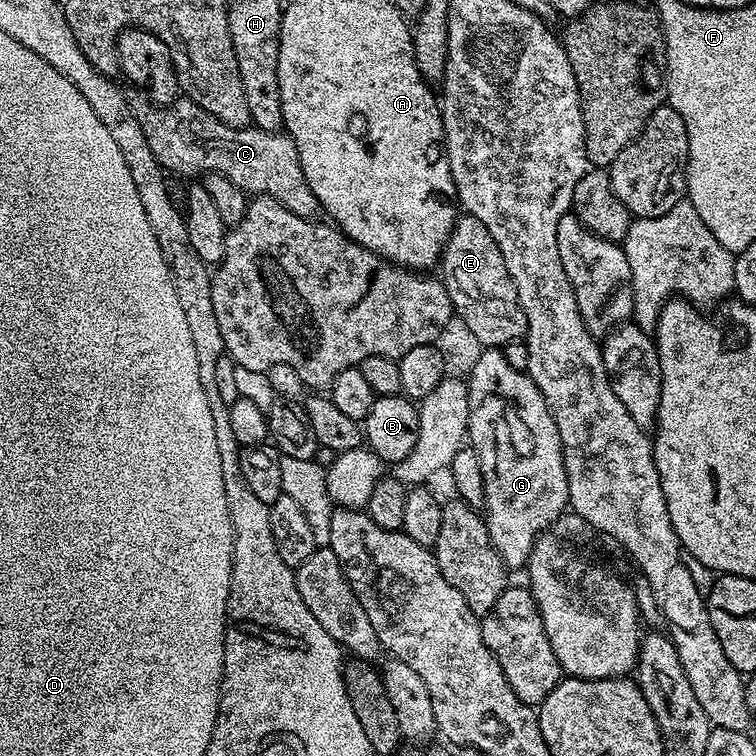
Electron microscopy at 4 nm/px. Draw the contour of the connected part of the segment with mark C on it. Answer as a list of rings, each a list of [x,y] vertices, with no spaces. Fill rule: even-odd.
[[[135,86],[125,87],[124,97],[130,110],[134,110],[134,118],[138,118],[138,126],[142,126],[142,134],[146,134],[146,142],[150,142],[150,150],[154,150],[154,158],[169,173],[189,178],[217,172],[230,178],[244,193],[274,198],[299,216],[312,218],[321,211],[287,132],[267,132],[255,126],[231,128],[192,100],[177,98],[173,104],[155,104]]]

